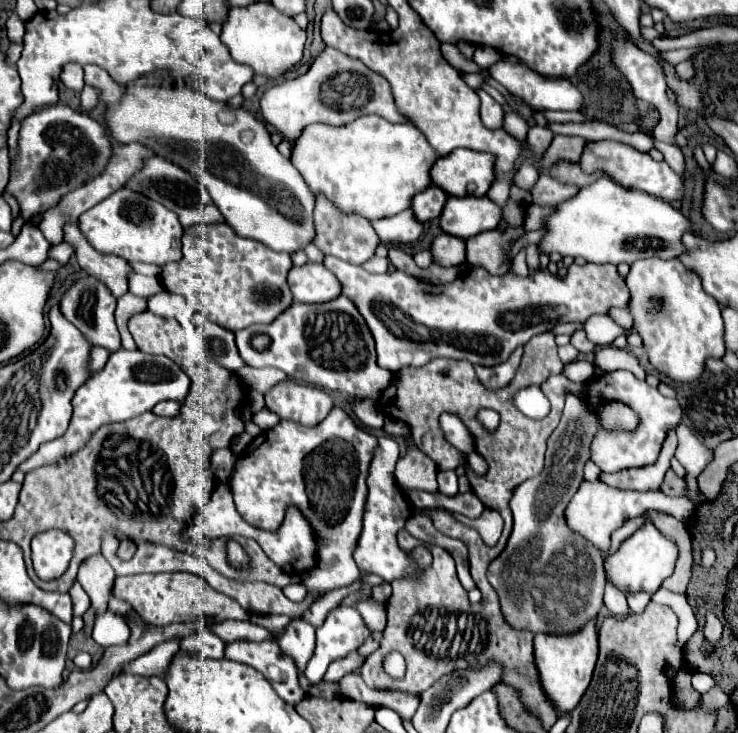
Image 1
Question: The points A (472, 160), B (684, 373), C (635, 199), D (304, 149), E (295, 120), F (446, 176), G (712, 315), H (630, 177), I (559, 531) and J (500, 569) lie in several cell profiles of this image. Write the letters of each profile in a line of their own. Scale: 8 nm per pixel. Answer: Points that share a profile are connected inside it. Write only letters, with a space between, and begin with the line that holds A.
A F
B G
C
D
E
H
I J

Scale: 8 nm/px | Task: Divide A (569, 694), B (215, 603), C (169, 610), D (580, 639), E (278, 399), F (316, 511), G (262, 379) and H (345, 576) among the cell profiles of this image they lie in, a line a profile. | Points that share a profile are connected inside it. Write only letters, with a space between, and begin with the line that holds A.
A D
B C
E
F H
G

